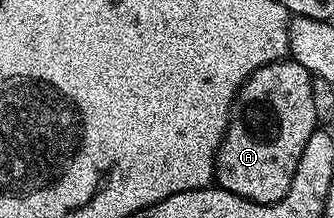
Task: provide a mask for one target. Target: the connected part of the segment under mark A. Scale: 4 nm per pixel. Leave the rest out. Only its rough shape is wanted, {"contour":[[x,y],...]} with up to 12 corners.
{"contour":[[255,70],[216,153],[219,189],[290,192],[318,129],[313,74]]}

